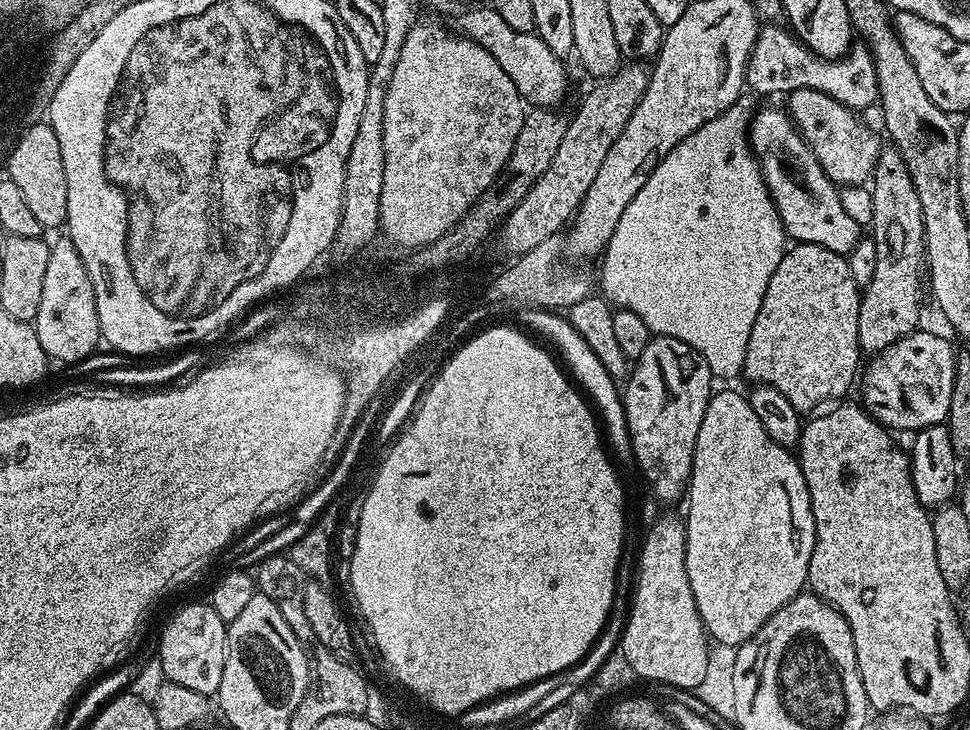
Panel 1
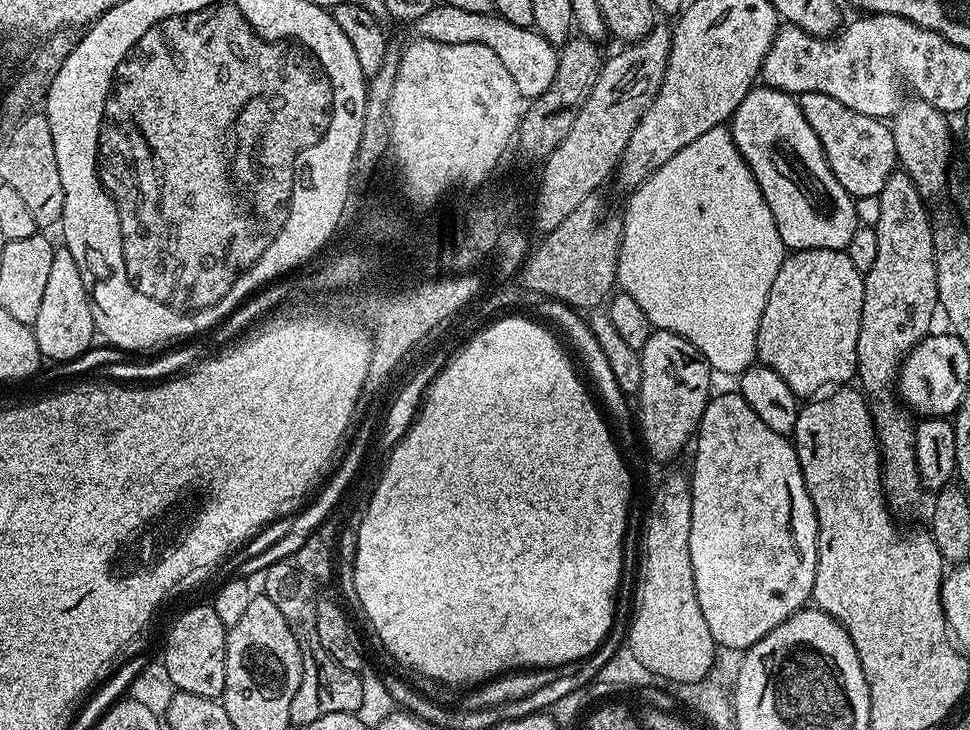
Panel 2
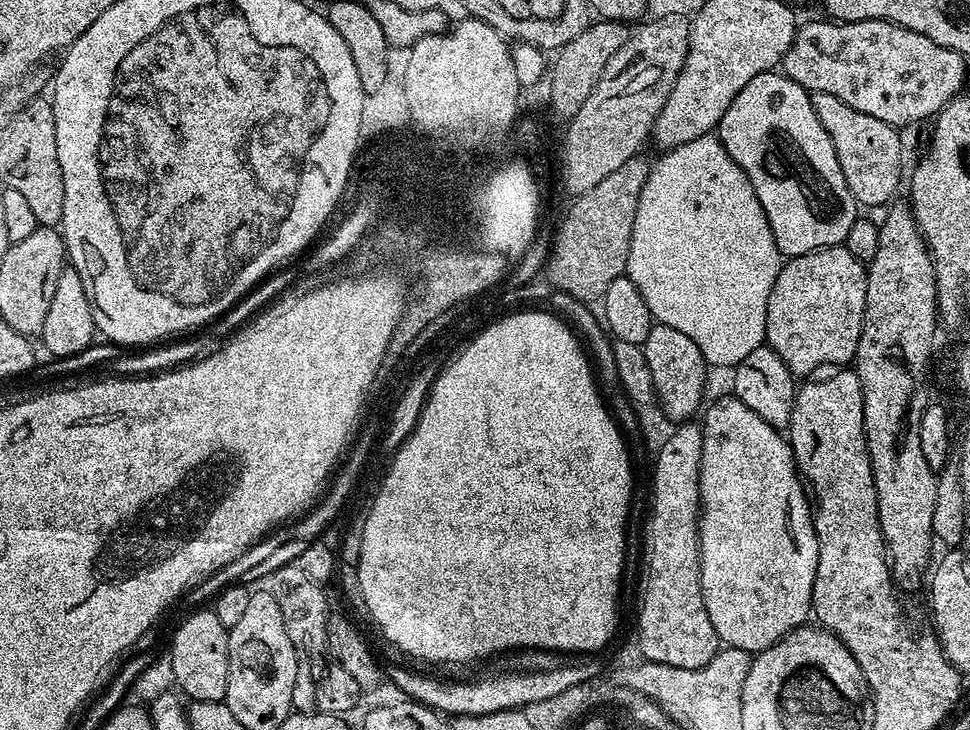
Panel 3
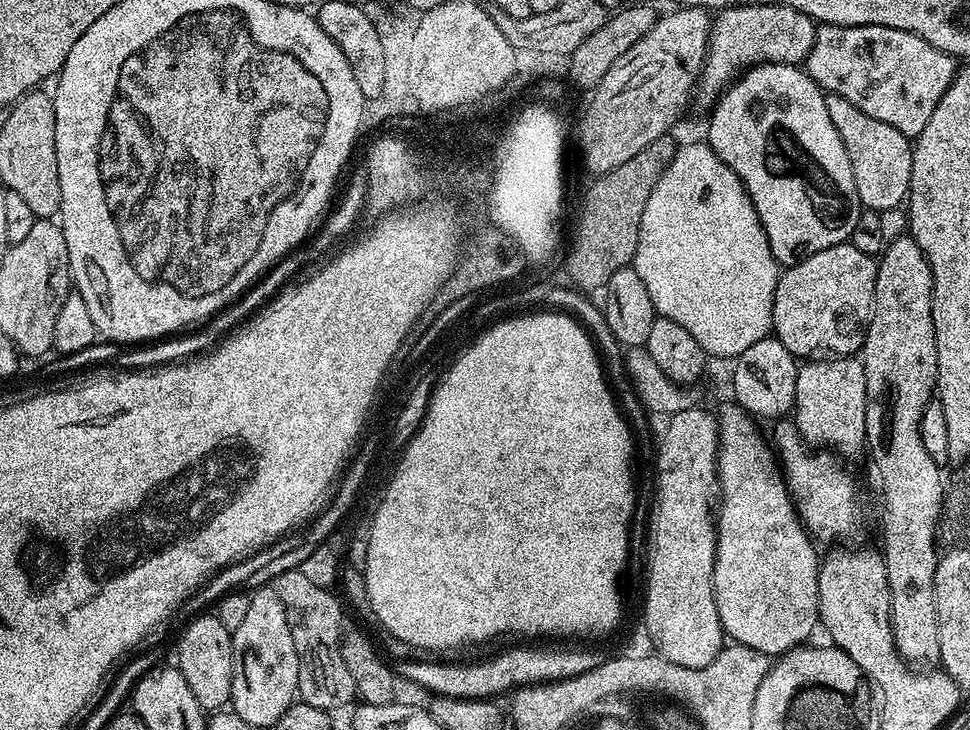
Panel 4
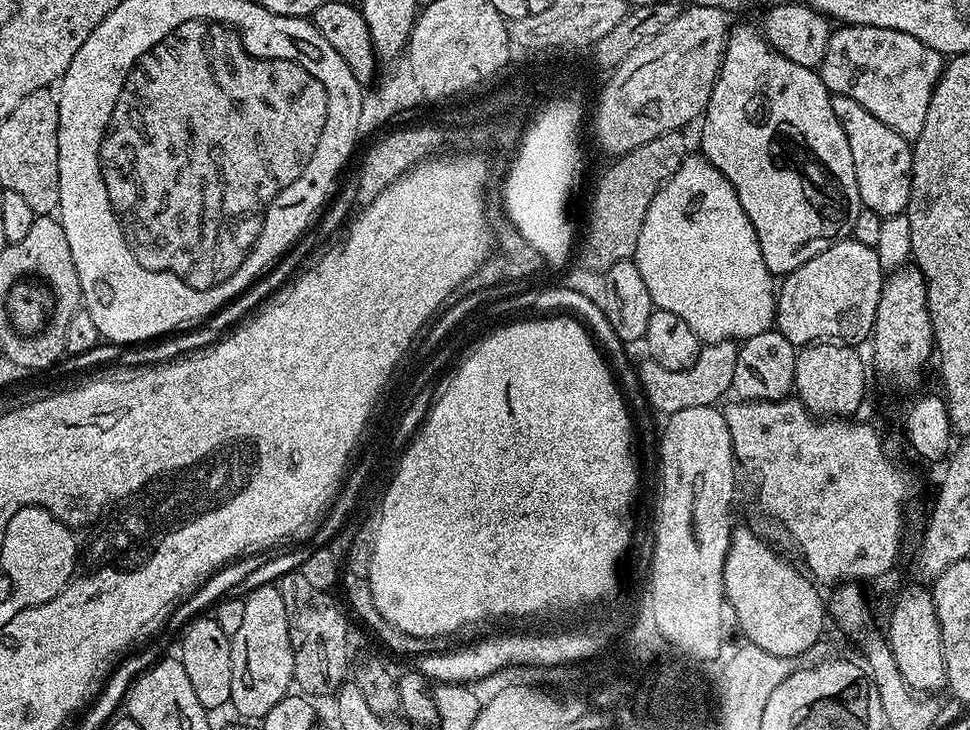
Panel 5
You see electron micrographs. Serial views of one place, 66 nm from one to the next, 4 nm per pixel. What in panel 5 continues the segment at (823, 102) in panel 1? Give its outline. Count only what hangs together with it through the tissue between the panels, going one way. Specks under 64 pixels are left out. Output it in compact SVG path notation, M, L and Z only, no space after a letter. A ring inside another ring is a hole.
M833 96L834 114L846 130L850 154L854 154L854 170L858 178L858 194L863 207L874 210L880 217L898 216L907 209L912 189L913 145L902 138L886 122L878 122L866 106L858 106L849 96Z

